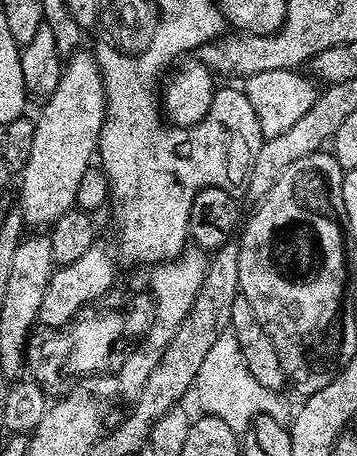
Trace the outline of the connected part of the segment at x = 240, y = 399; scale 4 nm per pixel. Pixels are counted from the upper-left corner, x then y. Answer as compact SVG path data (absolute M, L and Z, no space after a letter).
M232 328L225 330L215 344L207 352L203 364L199 367L195 383L197 402L205 414L214 414L227 423L232 430L245 432L250 429L261 414L280 415L282 395L275 390L263 388L251 372L247 372L247 364L243 360L243 352L239 352L239 340L235 340Z

